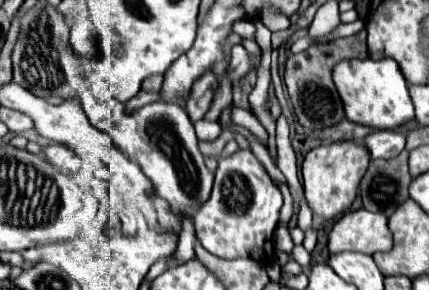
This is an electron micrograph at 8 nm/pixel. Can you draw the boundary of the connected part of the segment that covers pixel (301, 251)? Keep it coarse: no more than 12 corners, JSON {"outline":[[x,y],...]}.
{"outline":[[302,245],[294,247],[294,257],[306,273],[310,271],[310,253]]}

